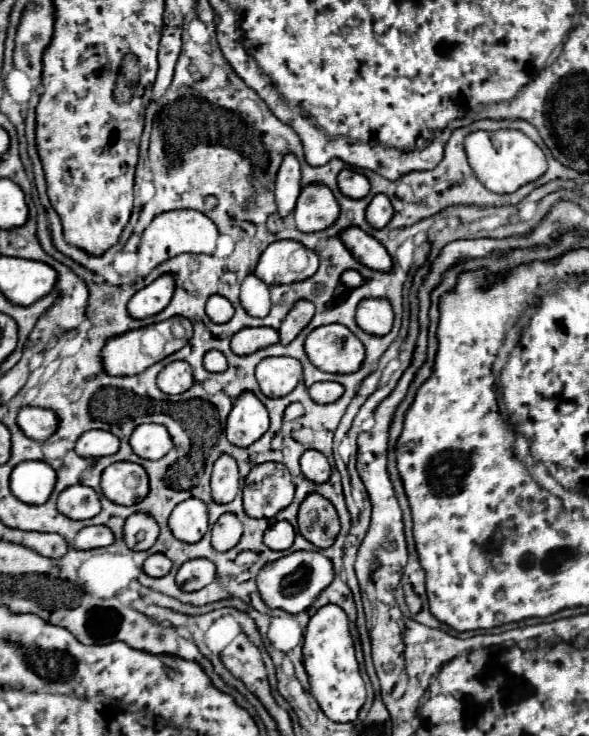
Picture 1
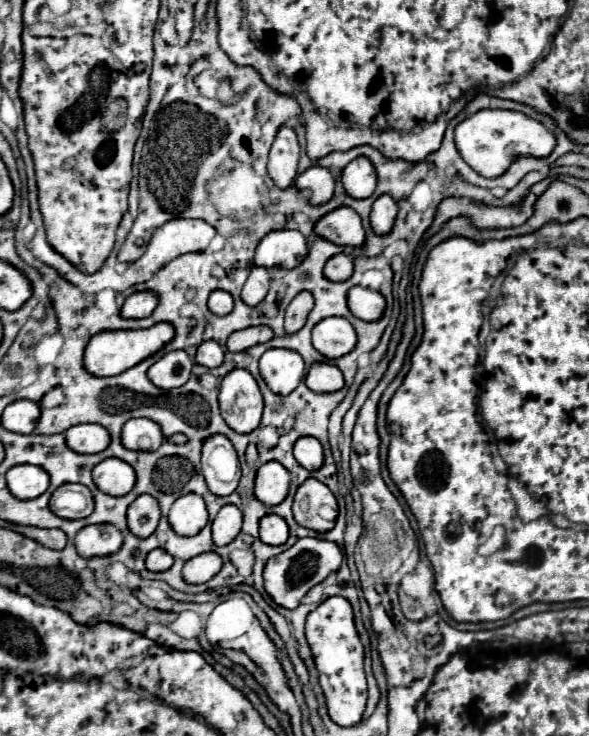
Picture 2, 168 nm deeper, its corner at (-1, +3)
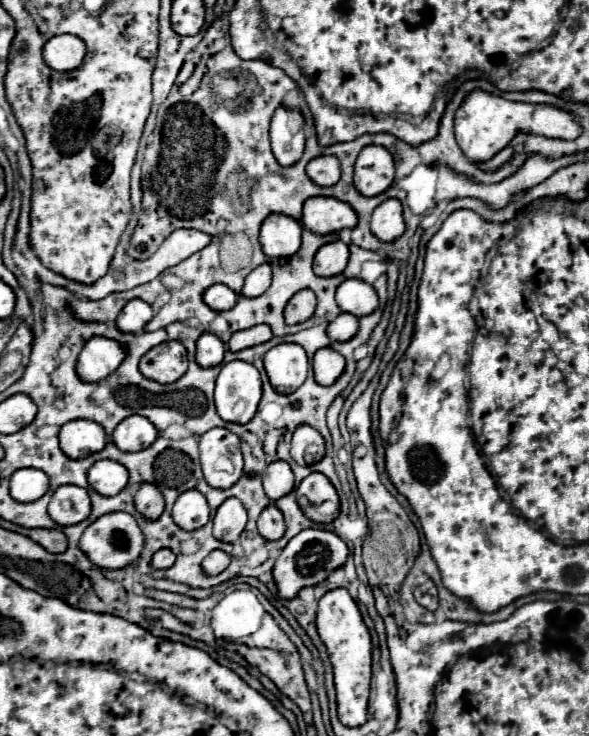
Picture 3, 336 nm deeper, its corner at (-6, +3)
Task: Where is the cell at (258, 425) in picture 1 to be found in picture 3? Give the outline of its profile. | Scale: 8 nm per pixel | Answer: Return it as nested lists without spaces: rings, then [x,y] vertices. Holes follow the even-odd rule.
[[[242,360],[222,364],[214,388],[216,412],[222,420],[236,424],[250,422],[256,414],[260,398],[260,372],[252,364]]]

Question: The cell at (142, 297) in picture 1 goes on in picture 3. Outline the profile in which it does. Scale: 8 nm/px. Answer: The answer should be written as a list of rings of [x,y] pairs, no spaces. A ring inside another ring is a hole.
[[[130,300],[120,316],[116,318],[116,326],[120,332],[130,332],[130,334],[140,334],[144,330],[144,326],[152,320],[154,312],[150,308],[150,304],[146,304],[144,300]]]

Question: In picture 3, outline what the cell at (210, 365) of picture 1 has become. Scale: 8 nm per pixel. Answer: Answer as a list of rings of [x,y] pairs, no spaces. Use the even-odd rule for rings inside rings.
[[[204,332],[198,340],[196,340],[196,362],[202,368],[212,368],[222,364],[224,358],[224,342],[210,332]]]

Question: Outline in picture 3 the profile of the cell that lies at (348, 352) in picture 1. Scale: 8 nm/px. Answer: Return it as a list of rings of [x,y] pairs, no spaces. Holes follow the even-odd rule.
[[[342,312],[330,326],[328,326],[328,336],[332,336],[332,340],[350,340],[354,334],[358,332],[358,318]]]

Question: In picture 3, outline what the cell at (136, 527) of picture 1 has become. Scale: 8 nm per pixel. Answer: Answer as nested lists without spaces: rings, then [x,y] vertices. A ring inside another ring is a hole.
[[[144,482],[144,484],[140,484],[140,488],[134,496],[134,506],[144,518],[156,520],[164,510],[164,498],[154,484]]]

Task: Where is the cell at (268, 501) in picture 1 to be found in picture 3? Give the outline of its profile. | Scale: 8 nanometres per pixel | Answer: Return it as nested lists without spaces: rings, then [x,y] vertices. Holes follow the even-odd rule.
[[[276,460],[266,468],[266,472],[262,476],[262,482],[264,482],[266,496],[270,500],[278,500],[294,488],[294,474],[292,474],[288,462]]]

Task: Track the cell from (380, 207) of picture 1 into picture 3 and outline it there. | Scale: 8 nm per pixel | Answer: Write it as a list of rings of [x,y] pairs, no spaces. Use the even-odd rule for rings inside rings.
[[[396,198],[384,200],[372,214],[372,234],[382,242],[392,242],[404,234],[402,204]]]

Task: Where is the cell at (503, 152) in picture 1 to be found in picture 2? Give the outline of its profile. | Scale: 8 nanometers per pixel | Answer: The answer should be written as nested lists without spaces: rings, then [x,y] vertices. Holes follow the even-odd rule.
[[[481,110],[467,120],[463,120],[455,128],[455,144],[463,160],[481,176],[485,178],[499,178],[503,176],[509,166],[521,158],[521,156],[533,156],[533,158],[547,158],[555,148],[553,134],[547,132],[547,128],[527,118],[521,112],[511,110]]]

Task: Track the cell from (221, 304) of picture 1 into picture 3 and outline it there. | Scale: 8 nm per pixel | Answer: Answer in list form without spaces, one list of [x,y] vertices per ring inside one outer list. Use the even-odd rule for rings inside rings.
[[[212,284],[212,286],[204,292],[202,300],[204,300],[204,304],[206,304],[208,308],[212,308],[214,312],[224,312],[224,310],[234,308],[234,304],[236,304],[236,300],[238,300],[238,294],[232,292],[232,290],[230,290],[228,286],[224,286],[224,284]]]

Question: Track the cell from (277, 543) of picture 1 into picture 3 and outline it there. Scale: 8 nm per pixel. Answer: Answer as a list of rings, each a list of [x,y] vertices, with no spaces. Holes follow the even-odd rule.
[[[270,504],[262,510],[262,514],[258,516],[258,532],[266,538],[266,540],[278,540],[280,536],[284,536],[286,526],[284,526],[284,518],[282,512]]]

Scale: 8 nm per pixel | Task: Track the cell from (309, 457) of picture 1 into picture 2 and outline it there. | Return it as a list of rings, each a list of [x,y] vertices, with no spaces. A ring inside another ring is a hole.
[[[311,436],[299,438],[297,444],[295,444],[293,454],[295,454],[295,460],[297,460],[303,468],[307,468],[309,472],[315,472],[315,470],[319,470],[319,468],[323,466],[323,448],[321,448],[321,444],[319,444],[315,438],[311,438]]]

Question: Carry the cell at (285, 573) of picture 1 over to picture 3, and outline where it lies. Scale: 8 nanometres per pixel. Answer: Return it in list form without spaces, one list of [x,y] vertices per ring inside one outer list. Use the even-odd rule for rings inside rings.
[[[308,528],[298,532],[282,550],[274,564],[274,580],[278,586],[280,598],[294,598],[300,588],[306,586],[316,586],[322,580],[328,578],[328,574],[336,568],[340,568],[348,558],[348,546],[342,538],[338,538],[334,532],[328,530],[316,530]]]

